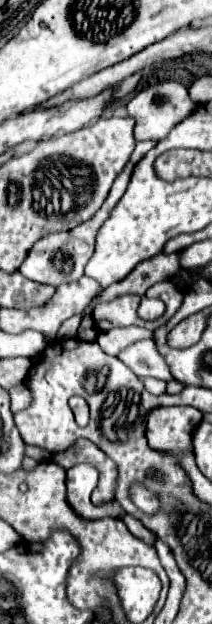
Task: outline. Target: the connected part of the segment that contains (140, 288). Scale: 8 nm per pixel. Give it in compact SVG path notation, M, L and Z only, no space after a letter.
M156 254L144 262L140 262L124 280L104 288L94 304L110 302L124 294L144 294L150 286L154 286L160 280L168 280L172 274L180 270L178 256L176 254Z

